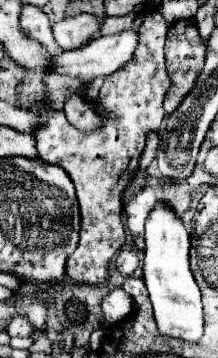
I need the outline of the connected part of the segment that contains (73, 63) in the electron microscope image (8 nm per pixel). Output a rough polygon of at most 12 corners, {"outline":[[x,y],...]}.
{"outline":[[137,27],[53,57],[51,69],[89,83],[133,57]]}

